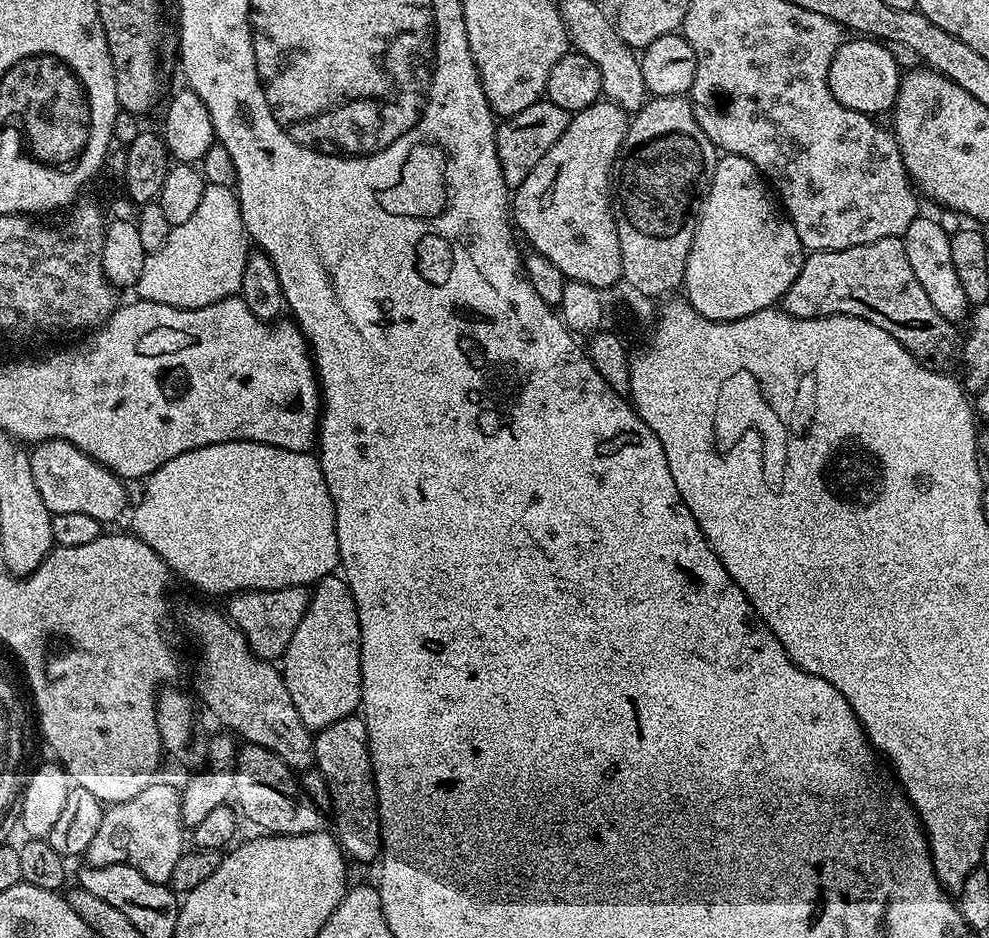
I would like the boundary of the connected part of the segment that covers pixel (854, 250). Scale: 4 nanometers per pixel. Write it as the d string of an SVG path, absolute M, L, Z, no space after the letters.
M899 236L878 238L878 242L866 242L862 246L850 246L837 252L805 255L798 278L794 278L794 282L790 282L790 290L786 290L782 308L794 318L803 320L819 316L853 316L874 322L874 326L882 326L882 330L893 336L923 368L935 372L947 373L952 370L948 368L956 368L961 359L961 329L934 310L930 298L926 298L926 290L922 290L918 278L914 278L914 270L910 270L910 258L906 258L906 246Z

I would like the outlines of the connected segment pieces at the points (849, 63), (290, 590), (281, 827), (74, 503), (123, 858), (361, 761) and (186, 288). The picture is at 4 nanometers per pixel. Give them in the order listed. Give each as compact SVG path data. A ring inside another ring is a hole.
M871 38L848 39L834 54L834 62L830 62L830 94L834 94L842 106L850 106L850 110L865 112L867 116L875 117L876 112L887 113L896 103L902 75L902 68L896 65L896 56L892 53L895 51L887 43Z
M303 584L298 586L286 586L285 588L275 588L269 592L241 592L233 595L227 601L227 615L233 624L240 629L242 635L248 640L248 645L252 647L253 652L266 661L276 662L283 657L286 646L290 646L290 638L294 638L294 630L298 630L298 622L302 622L302 618L308 609L310 592Z
M245 743L236 753L236 783L234 785L234 800L238 805L239 811L252 824L260 827L259 831L264 834L274 836L297 836L298 834L310 834L311 832L321 831L322 813L320 809L310 802L310 798L300 786L297 773L289 764L282 762L278 754L266 750L257 744Z
M65 440L41 441L31 449L29 456L38 494L52 515L82 513L107 524L123 512L126 506L125 483L115 472L97 463L72 443Z
M153 782L130 802L114 804L104 809L102 826L98 826L86 853L86 860L93 868L125 864L134 866L138 874L146 874L150 882L168 884L174 866L186 851L186 829L182 818L181 789L172 784Z
M353 714L319 729L314 736L314 747L315 767L326 778L326 786L330 786L331 827L340 848L349 861L375 865L382 856L382 834L376 779L372 777L372 754L368 751L368 731L363 719Z
M205 183L202 202L198 202L194 215L186 222L173 224L160 249L145 255L142 274L134 285L135 295L175 308L210 306L239 293L249 251L239 196L226 186Z

